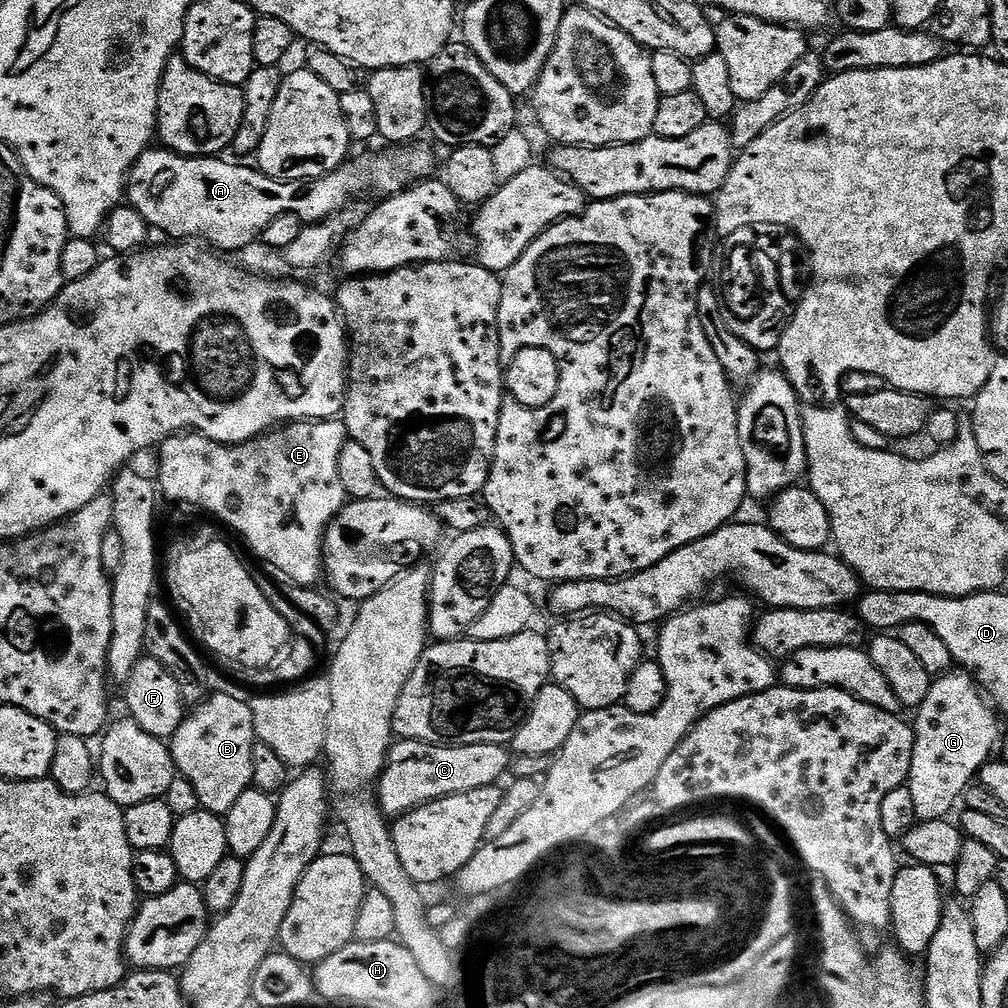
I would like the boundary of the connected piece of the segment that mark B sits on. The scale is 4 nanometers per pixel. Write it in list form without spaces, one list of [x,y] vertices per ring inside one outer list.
[[[220,692],[217,696],[209,695],[185,715],[182,726],[178,726],[171,738],[170,747],[177,773],[185,776],[190,786],[194,786],[201,809],[224,818],[243,792],[252,788],[252,751],[257,743],[254,714],[250,714],[248,700],[239,700],[236,696]]]

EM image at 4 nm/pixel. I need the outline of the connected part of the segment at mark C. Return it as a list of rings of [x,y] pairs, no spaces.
[[[397,739],[388,751],[388,763],[378,781],[379,806],[385,817],[399,818],[431,800],[478,790],[491,784],[499,785],[500,779],[509,775],[513,759],[513,753],[503,744],[427,744],[421,740]]]

